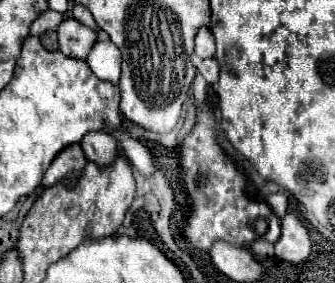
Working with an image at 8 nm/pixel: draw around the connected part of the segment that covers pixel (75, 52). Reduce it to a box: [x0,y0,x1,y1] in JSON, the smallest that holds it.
[57,18,97,60]

